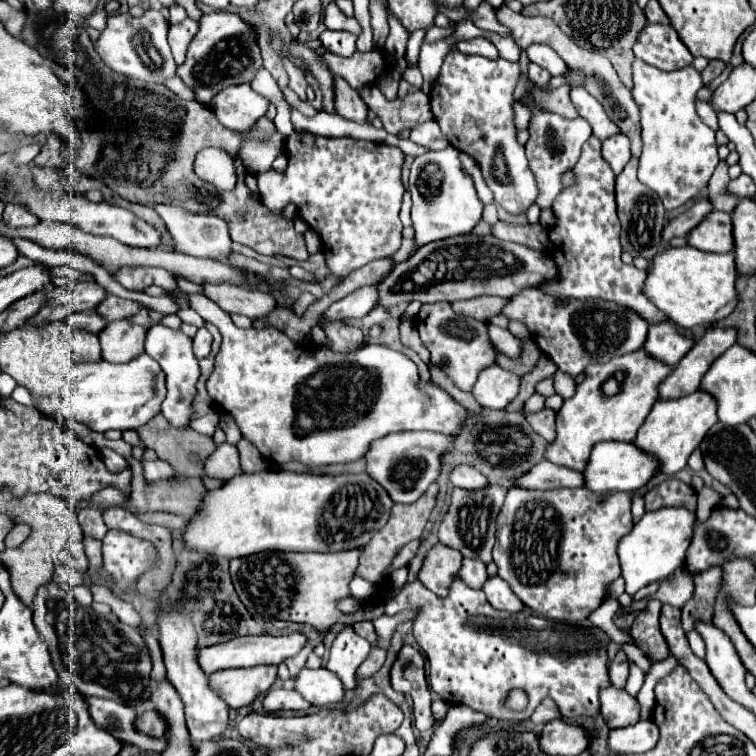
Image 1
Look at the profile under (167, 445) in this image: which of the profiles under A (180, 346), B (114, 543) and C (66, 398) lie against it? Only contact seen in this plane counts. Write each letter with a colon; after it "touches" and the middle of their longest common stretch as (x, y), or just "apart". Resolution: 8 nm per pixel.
A: touches (170, 422)
B: apart
C: touches (149, 420)

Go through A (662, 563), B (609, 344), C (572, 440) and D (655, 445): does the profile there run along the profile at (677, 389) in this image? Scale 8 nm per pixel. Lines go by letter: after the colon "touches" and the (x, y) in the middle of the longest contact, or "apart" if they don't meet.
A: apart
B: apart
C: touches (662, 381)
D: touches (679, 396)

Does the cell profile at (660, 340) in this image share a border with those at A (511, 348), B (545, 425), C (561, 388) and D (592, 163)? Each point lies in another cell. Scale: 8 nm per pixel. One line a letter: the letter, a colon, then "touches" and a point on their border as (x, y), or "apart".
A: apart
B: apart
C: apart
D: touches (659, 322)

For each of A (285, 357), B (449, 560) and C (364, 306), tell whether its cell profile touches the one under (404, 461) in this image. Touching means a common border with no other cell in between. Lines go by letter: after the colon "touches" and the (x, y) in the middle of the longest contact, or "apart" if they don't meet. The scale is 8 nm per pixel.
A: touches (406, 430)
B: apart
C: apart

